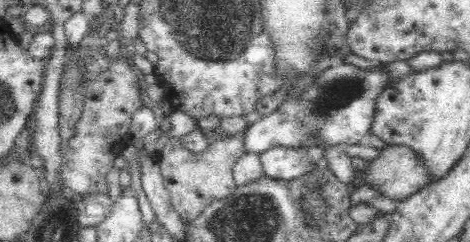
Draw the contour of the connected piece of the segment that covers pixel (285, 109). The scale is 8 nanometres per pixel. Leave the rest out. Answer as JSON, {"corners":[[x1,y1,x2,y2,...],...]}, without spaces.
{"corners":[[351,64,325,69,319,73,315,84,311,84,301,100,285,100,277,110,263,115,250,124,243,134,244,152,259,154,264,150,283,146,285,148,302,148,303,145,327,146,355,145,366,142,370,134,370,122,374,115,374,102,377,93,384,89,387,71,373,68,361,70]]}

